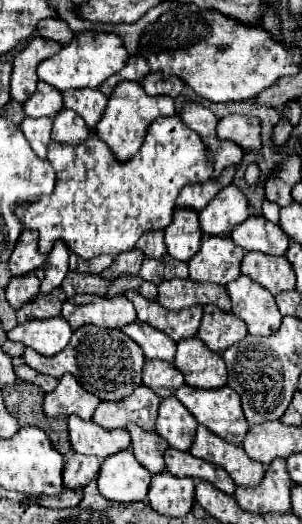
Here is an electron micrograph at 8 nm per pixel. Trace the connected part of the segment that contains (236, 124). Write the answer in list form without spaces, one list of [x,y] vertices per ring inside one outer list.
[[[230,114],[218,122],[218,138],[232,140],[244,150],[258,150],[260,142],[260,124],[256,116],[248,114]]]

